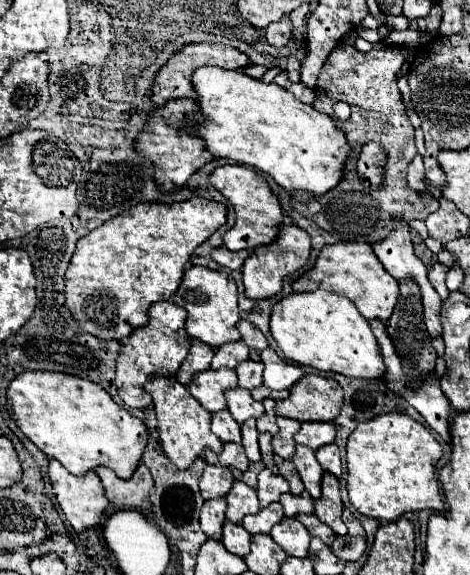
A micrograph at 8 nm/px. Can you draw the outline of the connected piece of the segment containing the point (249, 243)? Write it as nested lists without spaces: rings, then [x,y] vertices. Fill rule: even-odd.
[[[226,164],[216,168],[210,176],[208,176],[210,184],[222,192],[230,204],[234,206],[236,212],[236,222],[230,230],[226,230],[224,234],[224,244],[228,250],[252,250],[256,246],[268,244],[276,238],[276,228],[278,224],[284,220],[282,216],[282,208],[278,204],[278,198],[272,194],[268,182],[264,180],[262,174],[258,174],[252,168],[240,166],[240,164]]]

